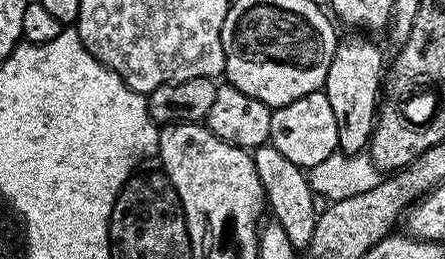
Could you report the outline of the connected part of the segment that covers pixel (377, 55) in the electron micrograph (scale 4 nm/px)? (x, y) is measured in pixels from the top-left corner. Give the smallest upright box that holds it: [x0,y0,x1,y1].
[324,38,383,154]

